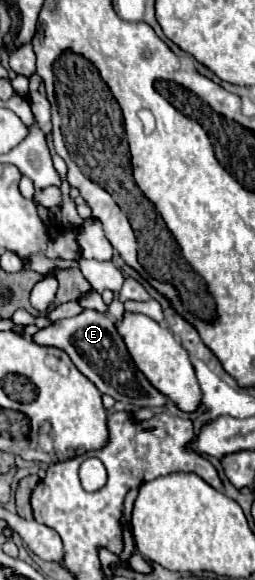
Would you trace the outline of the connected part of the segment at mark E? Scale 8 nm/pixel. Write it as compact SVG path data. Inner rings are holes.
M85 310L73 318L57 320L49 328L39 330L33 340L43 346L55 346L69 354L73 364L79 368L81 374L85 374L103 394L113 396L117 402L123 402L127 406L135 408L163 408L167 404L165 394L161 394L147 378L141 374L141 370L133 364L123 338L119 336L115 322L109 320L105 314L99 314L95 310Z

